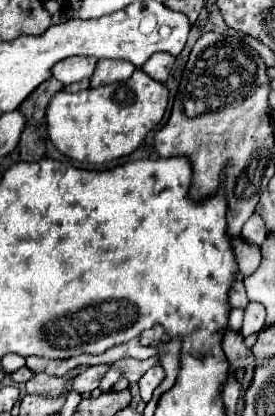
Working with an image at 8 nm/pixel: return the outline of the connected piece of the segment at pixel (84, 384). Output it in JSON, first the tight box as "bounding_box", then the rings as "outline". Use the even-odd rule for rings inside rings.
{"bounding_box":[74,364,110,394],"outline":[[[102,364],[102,366],[90,366],[88,370],[84,370],[82,374],[78,374],[78,380],[74,380],[74,390],[84,394],[84,392],[92,392],[100,386],[102,376],[110,370],[110,364]]]}

